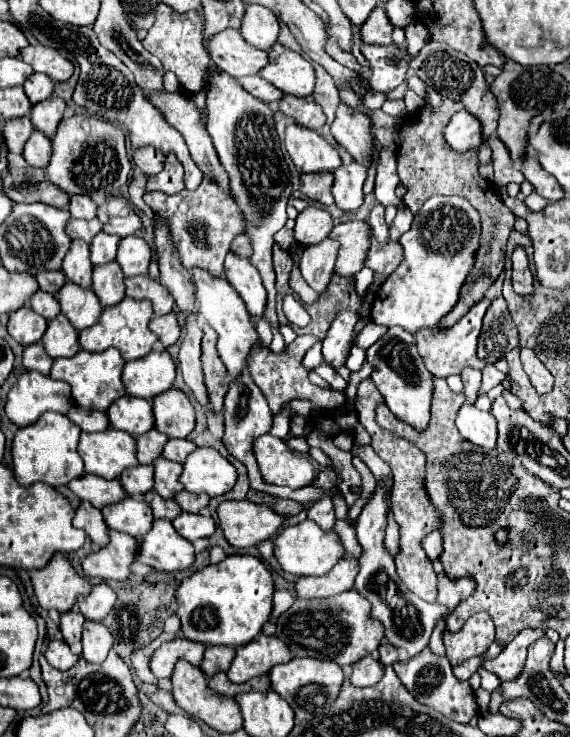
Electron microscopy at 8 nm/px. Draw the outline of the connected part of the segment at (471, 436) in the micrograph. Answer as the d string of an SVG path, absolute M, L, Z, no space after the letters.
M463 404L457 414L455 426L465 440L469 440L477 446L483 446L483 448L495 446L497 424L495 424L495 418L491 416L491 412L477 410L471 404Z

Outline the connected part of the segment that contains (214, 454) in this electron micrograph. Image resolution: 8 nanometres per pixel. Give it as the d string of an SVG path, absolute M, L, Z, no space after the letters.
M195 448L183 464L179 482L187 492L221 496L235 486L237 472L215 448Z

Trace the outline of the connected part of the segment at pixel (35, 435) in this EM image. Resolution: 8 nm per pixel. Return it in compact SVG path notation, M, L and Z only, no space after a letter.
M45 412L35 424L19 428L13 438L13 472L19 484L29 486L35 482L47 482L51 486L69 484L83 474L83 460L77 454L81 430L63 414Z

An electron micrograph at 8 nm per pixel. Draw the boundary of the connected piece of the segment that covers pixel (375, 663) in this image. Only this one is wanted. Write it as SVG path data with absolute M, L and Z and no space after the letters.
M367 656L359 662L355 662L351 666L351 674L349 674L349 682L353 686L359 686L359 688L365 688L365 686L373 686L381 680L383 676L383 666L379 660L375 660L373 656Z

